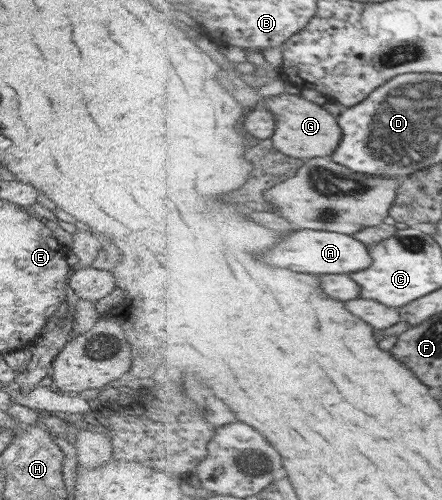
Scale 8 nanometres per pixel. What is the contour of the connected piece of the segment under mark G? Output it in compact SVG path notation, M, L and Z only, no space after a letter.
M284 91L269 97L265 108L274 114L276 129L273 135L273 144L290 157L309 160L315 157L333 155L343 138L343 129L339 118L327 110L323 105L317 105L298 93Z

